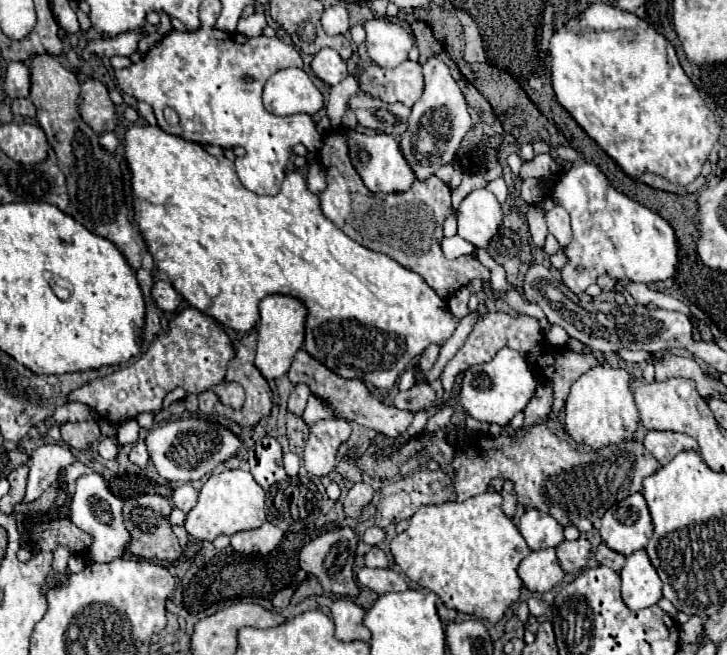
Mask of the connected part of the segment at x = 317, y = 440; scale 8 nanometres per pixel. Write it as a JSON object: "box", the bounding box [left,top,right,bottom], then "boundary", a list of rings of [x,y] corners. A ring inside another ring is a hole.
{"box":[305,419,351,477],"boundary":[[[345,419],[319,421],[309,429],[305,445],[305,467],[315,477],[325,477],[335,469],[335,455],[341,443],[351,435],[351,425]]]}

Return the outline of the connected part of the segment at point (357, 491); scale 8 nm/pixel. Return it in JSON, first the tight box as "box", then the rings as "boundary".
{"box":[343,481,373,519],"boundary":[[[363,481],[361,483],[355,483],[349,489],[349,493],[347,493],[345,501],[343,501],[345,515],[351,517],[351,519],[359,519],[361,513],[363,513],[363,509],[371,503],[371,499],[373,499],[371,485],[369,483],[363,483]]]}

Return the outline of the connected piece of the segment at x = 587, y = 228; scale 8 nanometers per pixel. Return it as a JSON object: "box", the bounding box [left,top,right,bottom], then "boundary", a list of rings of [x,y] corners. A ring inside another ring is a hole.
{"box":[549,163,677,293],"boundary":[[[573,163],[569,171],[557,177],[549,197],[571,215],[573,239],[565,247],[567,265],[561,269],[561,279],[573,293],[583,293],[599,275],[609,275],[615,281],[655,283],[675,273],[677,241],[671,225],[617,191],[593,163]],[[577,267],[583,267],[583,273],[575,273]]]}

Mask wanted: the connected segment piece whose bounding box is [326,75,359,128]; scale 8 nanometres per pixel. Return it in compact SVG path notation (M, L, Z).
M349 75L339 84L330 87L326 113L330 118L332 128L341 125L342 117L348 108L347 102L358 90L359 86L354 75Z

